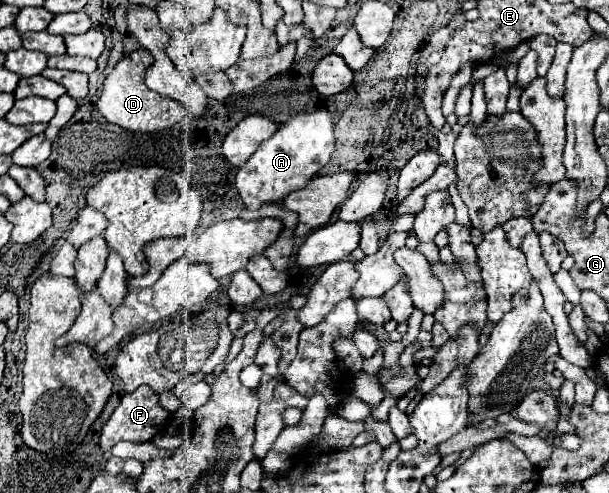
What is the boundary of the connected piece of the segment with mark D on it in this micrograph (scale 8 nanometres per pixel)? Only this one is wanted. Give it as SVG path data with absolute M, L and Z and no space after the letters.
M137 49L131 51L129 55L125 55L115 69L107 75L105 83L103 83L103 93L97 101L99 113L115 125L121 125L127 131L139 131L139 133L151 133L151 131L159 131L165 127L173 127L175 123L179 123L183 119L183 107L179 101L169 99L169 97L161 97L159 93L151 91L145 85L145 69L151 65L151 55L147 49Z

